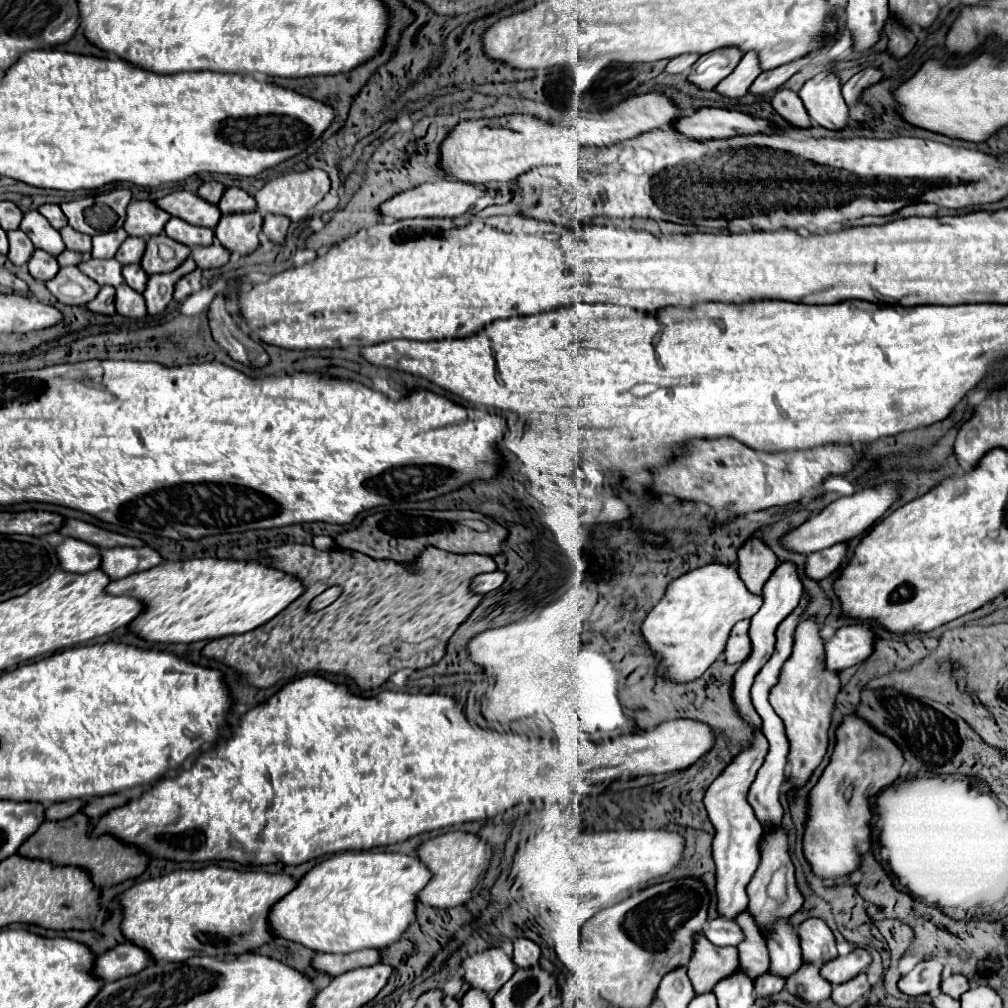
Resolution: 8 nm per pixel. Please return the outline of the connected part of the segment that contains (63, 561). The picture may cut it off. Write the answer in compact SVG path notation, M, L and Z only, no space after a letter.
M64 538L64 542L56 546L56 556L64 572L84 574L100 568L100 552L92 544L76 538Z

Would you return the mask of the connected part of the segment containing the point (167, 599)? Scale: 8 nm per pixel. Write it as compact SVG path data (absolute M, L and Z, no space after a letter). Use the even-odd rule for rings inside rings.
M194 558L194 560L178 560L164 562L150 570L126 576L122 580L114 580L106 586L106 592L112 596L132 596L142 602L144 610L128 624L128 630L146 642L160 644L190 644L198 640L214 640L228 634L244 634L274 618L292 598L298 598L304 592L298 578L284 574L280 570L272 570L272 566L264 566L254 560L218 560L218 558Z

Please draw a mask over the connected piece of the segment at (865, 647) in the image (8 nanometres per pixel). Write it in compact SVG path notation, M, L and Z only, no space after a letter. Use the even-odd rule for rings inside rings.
M866 624L842 626L836 634L824 642L826 668L842 672L850 666L856 666L868 658L872 652L874 634Z

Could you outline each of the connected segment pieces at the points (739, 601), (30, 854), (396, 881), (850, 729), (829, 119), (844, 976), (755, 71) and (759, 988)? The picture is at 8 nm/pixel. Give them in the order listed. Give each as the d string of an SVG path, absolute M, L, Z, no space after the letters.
M708 564L672 580L640 628L642 640L656 654L658 676L674 684L688 684L700 678L724 652L732 626L738 620L752 618L760 606L762 598L748 594L738 570L726 564Z
M78 812L70 818L64 818L64 820L42 822L40 828L18 848L18 854L26 856L26 858L46 860L56 866L78 866L92 878L94 886L100 886L100 888L120 884L120 882L136 878L144 872L144 868L150 860L148 856L144 856L140 850L136 850L132 846L118 842L112 836L96 838L96 836L92 836L90 830L92 830L92 822L82 812Z
M338 852L306 872L298 880L296 888L272 906L268 914L270 930L278 938L302 944L314 952L348 954L364 948L390 946L396 938L400 938L400 934L404 934L408 922L416 920L416 894L426 886L428 878L430 874L426 866L412 856L388 852Z
M848 714L842 718L842 724L836 730L836 746L830 756L830 764L826 766L822 778L810 792L810 806L808 806L808 824L806 824L806 834L804 834L804 854L806 860L810 862L812 870L820 878L842 878L844 874L850 874L858 868L858 854L854 850L854 844L858 840L870 840L870 828L868 822L872 818L868 800L870 796L876 796L882 788L888 788L894 784L900 776L900 768L904 764L902 750L898 744L876 732L864 718L856 714Z
M830 72L822 80L808 80L800 90L810 118L828 130L842 130L848 120L848 106L840 88L838 74Z
M854 948L846 956L836 956L834 960L820 966L820 974L834 986L848 982L848 978L860 974L870 964L870 954L864 948Z
M754 50L746 52L744 58L740 60L740 66L736 66L736 70L724 82L720 82L716 92L730 96L730 98L740 98L740 96L748 94L748 88L760 74L762 74L762 68L760 68L758 52L754 52Z
M770 970L764 972L764 974L760 974L760 976L754 980L754 988L756 988L756 994L758 994L758 996L776 994L776 992L780 992L780 990L784 988L784 984L786 984L786 980L780 978L780 976L776 976L776 974L772 974Z

